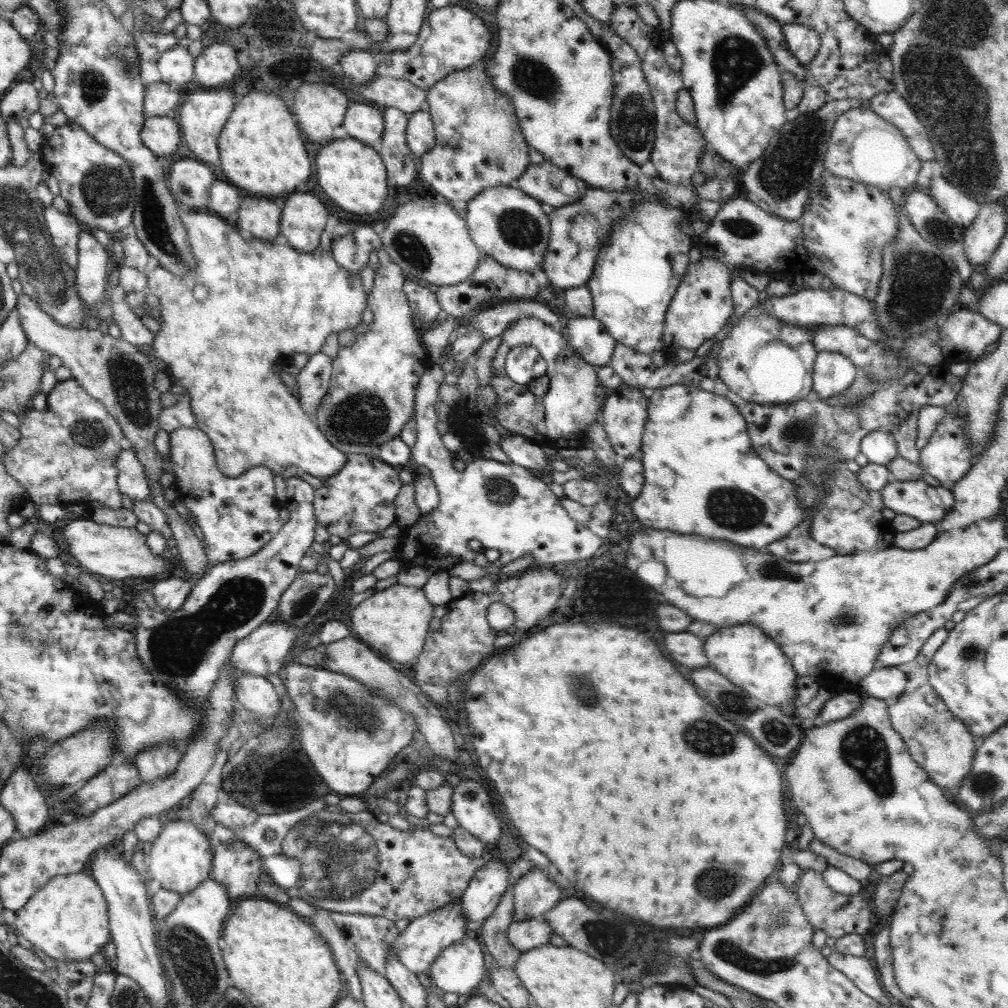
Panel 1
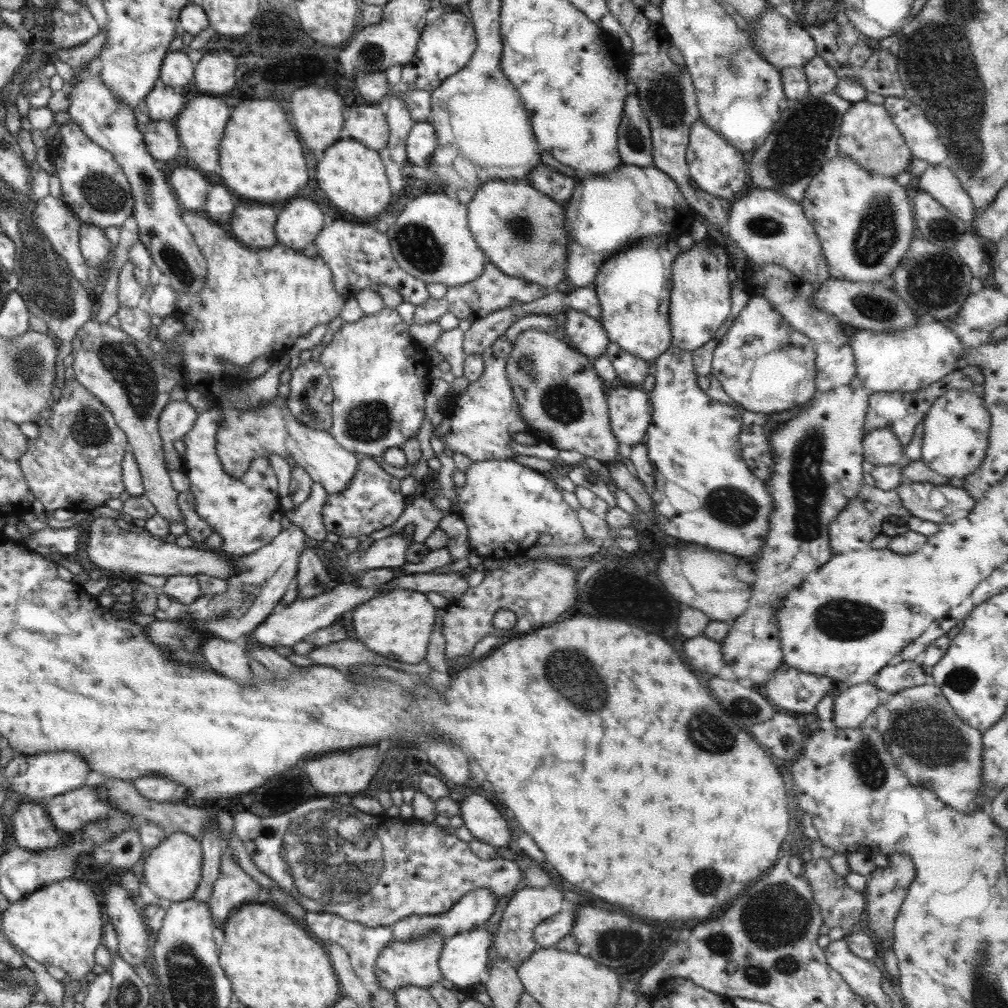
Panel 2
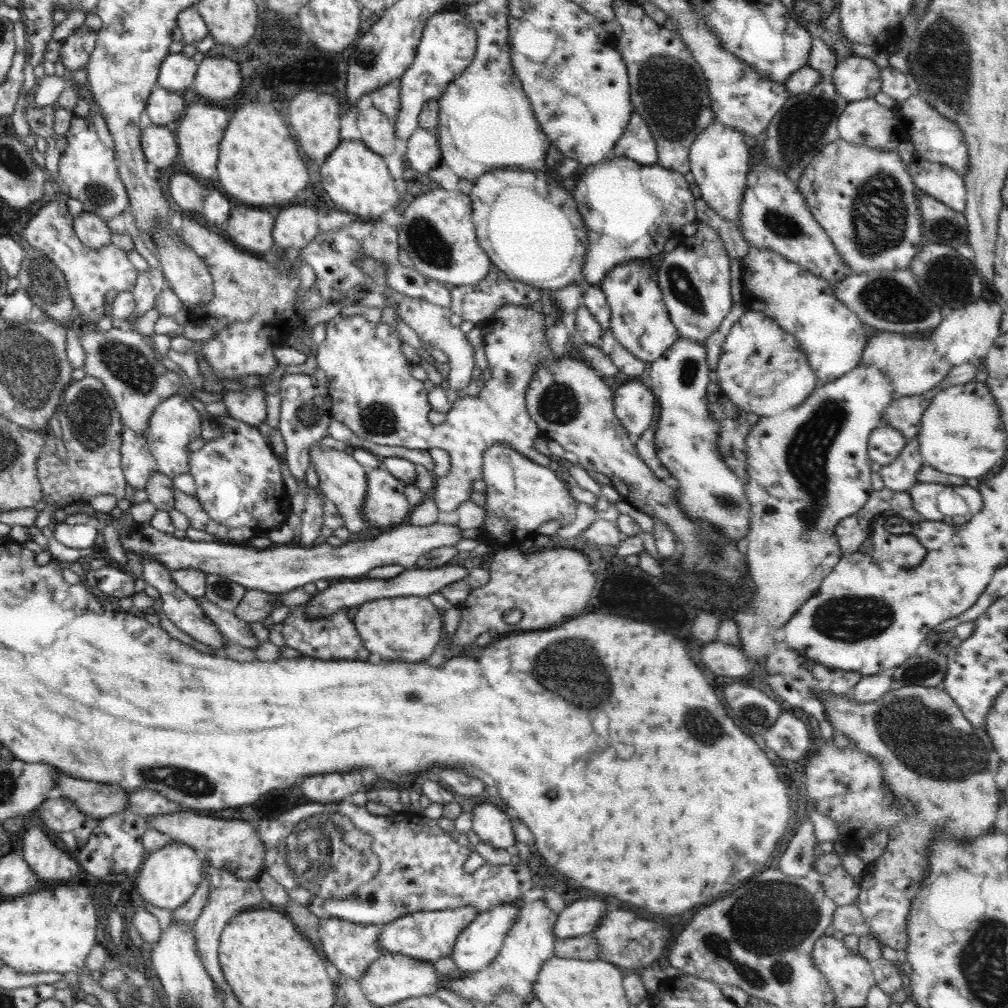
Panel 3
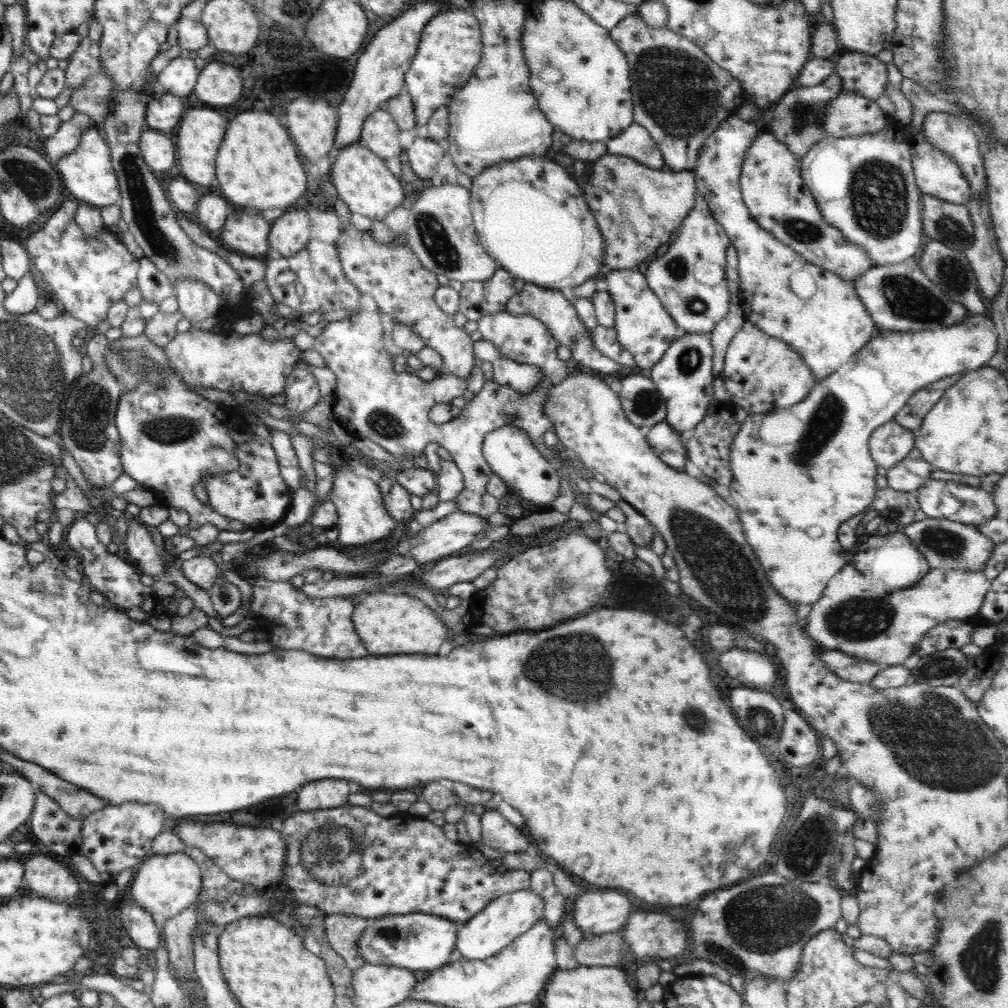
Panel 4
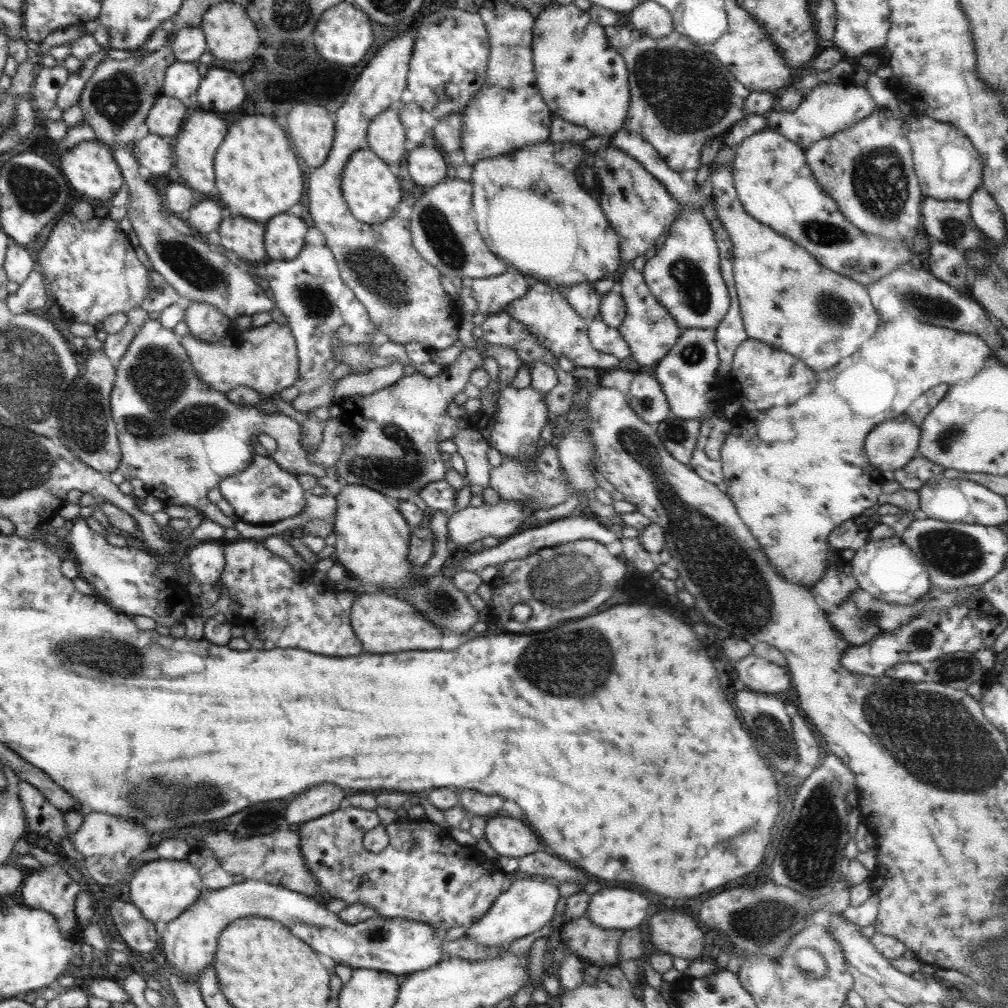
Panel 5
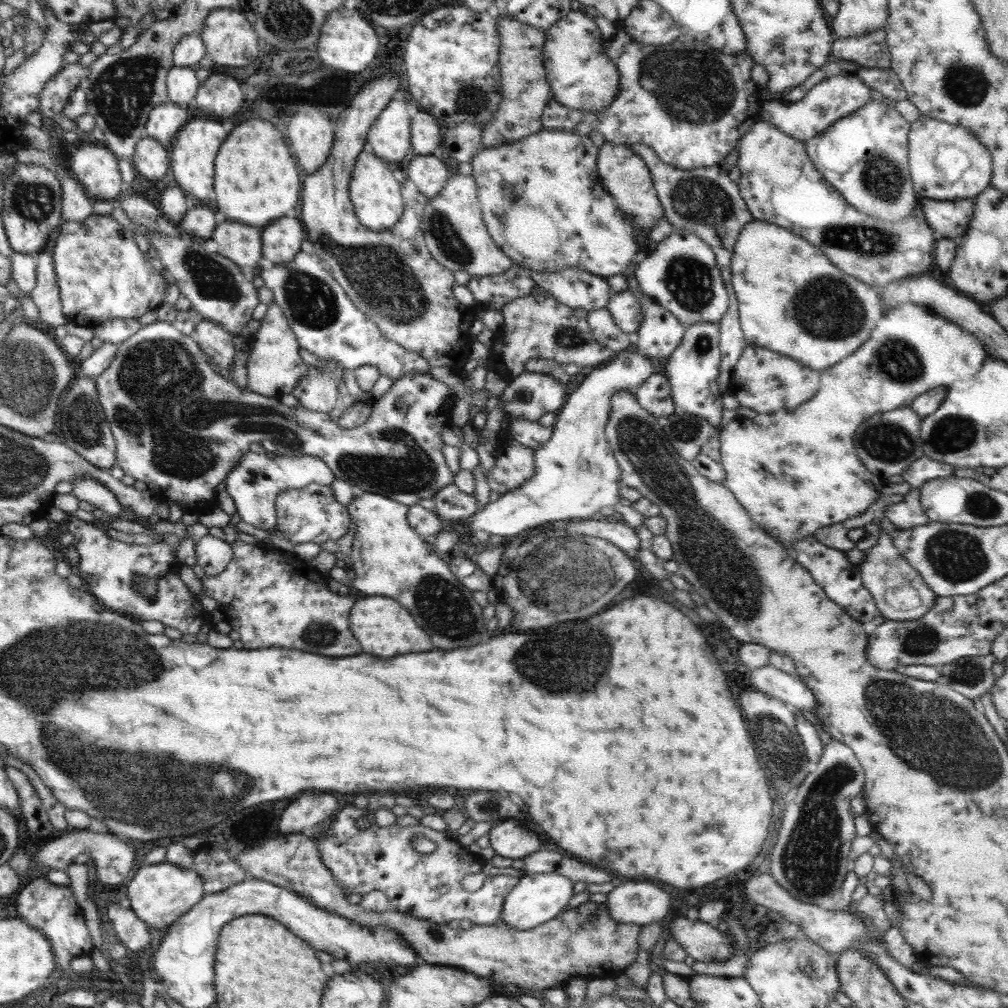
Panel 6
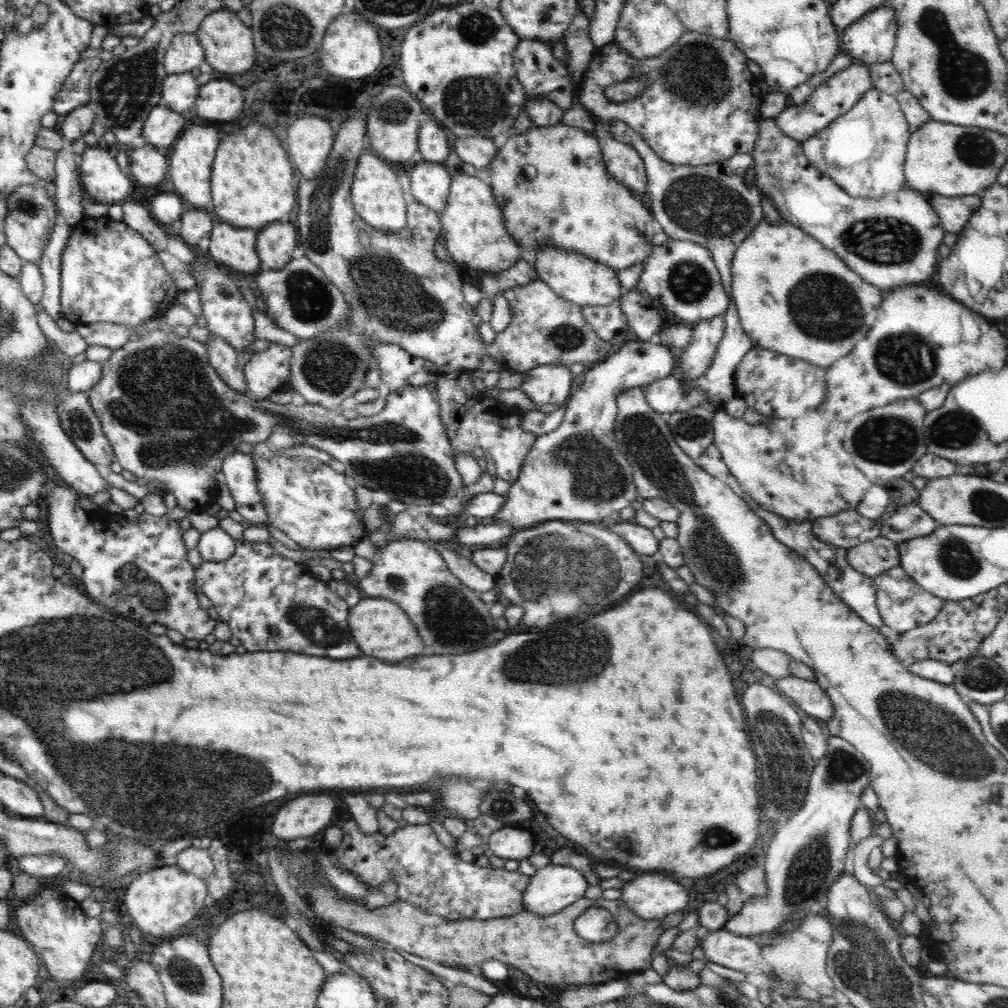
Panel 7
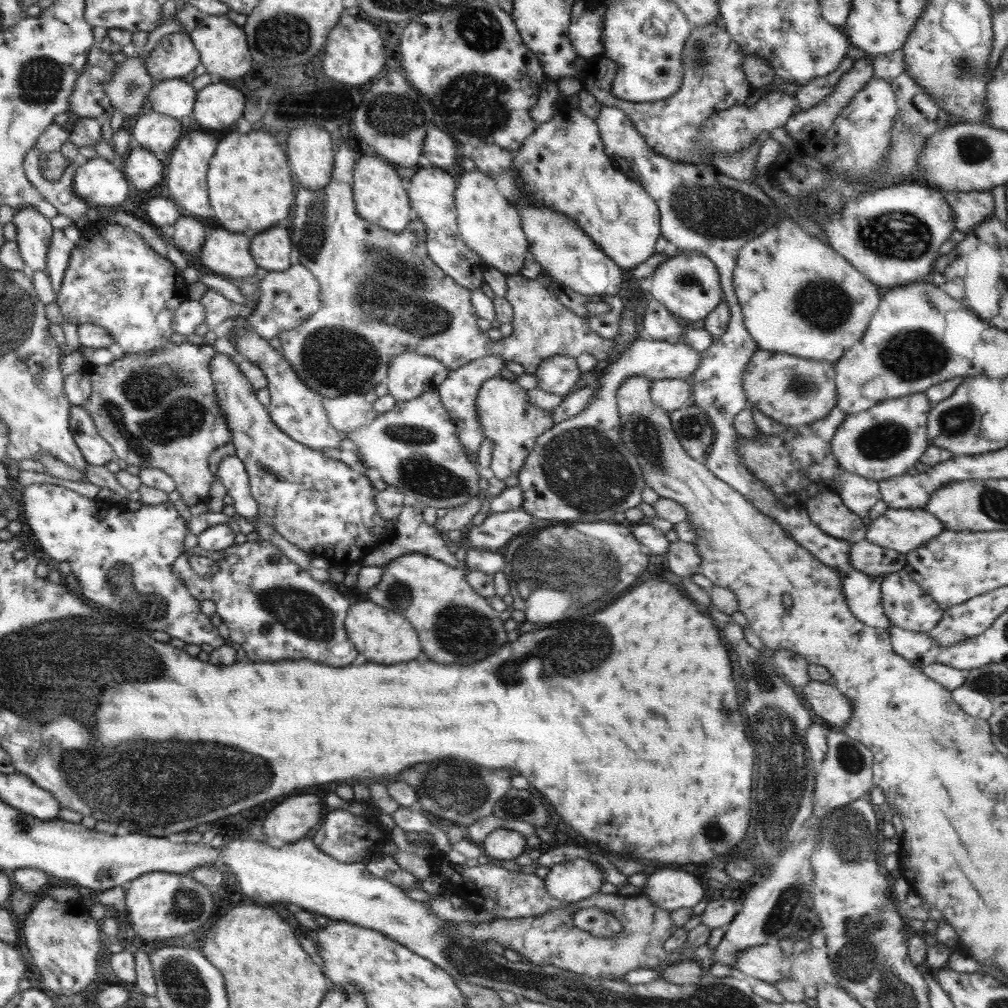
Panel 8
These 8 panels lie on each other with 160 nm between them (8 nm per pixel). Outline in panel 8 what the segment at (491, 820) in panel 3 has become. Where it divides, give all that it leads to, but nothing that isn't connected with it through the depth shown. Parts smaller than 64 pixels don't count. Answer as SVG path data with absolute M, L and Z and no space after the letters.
M500 828L491 832L480 845L482 852L498 860L513 860L524 853L526 838L515 830Z

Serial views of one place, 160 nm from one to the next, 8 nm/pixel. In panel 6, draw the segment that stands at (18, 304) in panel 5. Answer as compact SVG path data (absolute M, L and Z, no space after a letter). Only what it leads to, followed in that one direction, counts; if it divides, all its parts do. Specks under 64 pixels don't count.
M41 252L35 259L36 286L28 295L38 307L38 320L46 322L52 328L66 325L68 320L62 312L52 255Z

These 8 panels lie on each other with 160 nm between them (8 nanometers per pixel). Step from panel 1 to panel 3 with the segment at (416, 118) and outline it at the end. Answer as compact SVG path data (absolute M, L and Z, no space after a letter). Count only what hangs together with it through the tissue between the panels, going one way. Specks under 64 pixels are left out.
M418 127L418 130L410 136L408 152L405 156L410 166L422 174L428 174L429 170L436 168L442 162L437 139L422 127Z

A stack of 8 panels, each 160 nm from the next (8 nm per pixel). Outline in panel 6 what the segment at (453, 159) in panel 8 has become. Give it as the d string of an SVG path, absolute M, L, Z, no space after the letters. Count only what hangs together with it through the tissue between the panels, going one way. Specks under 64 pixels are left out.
M423 110L412 116L411 146L414 147L415 155L432 156L436 148L443 145L439 123Z

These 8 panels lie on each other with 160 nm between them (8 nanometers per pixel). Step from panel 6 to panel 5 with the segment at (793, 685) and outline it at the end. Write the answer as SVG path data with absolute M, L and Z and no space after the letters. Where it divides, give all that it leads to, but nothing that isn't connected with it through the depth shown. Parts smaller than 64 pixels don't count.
M752 654L736 662L738 678L751 691L770 693L786 692L792 684L787 667L783 667Z

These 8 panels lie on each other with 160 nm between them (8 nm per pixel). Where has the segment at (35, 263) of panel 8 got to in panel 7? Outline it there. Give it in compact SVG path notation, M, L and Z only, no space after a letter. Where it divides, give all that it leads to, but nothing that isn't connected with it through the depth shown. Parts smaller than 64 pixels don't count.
M18 186L18 190L14 190L6 201L8 212L3 225L6 245L10 246L19 258L38 264L48 244L51 229L59 217L57 207L42 186Z

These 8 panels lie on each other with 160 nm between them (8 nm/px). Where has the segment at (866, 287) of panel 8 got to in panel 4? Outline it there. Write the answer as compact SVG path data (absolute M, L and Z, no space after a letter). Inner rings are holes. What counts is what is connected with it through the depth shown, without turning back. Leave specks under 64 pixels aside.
M738 113L726 118L724 122L720 122L720 126L701 146L697 154L698 164L694 165L692 169L696 176L697 193L706 199L714 220L723 226L729 244L732 244L737 250L742 310L747 320L767 335L784 341L802 357L802 360L811 368L814 377L822 380L836 372L871 339L875 322L861 299L858 298L852 281L847 281L829 270L806 262L805 258L801 258L797 252L779 242L769 231L764 230L746 208L739 185L739 177L746 151L759 134L758 126L752 121L741 120ZM794 270L808 270L814 276L817 291L812 298L800 298L789 288L788 275L792 274Z

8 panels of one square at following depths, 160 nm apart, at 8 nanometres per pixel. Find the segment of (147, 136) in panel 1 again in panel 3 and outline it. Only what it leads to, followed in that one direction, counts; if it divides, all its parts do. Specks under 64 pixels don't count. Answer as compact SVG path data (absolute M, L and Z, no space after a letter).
M152 124L142 129L141 146L144 156L158 168L168 168L179 156L174 128Z

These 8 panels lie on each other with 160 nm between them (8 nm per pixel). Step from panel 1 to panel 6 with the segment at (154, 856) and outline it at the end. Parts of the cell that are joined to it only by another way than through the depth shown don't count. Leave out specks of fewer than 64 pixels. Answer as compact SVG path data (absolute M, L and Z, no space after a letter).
M167 862L144 866L138 872L134 872L134 875L129 879L130 908L149 928L158 929L163 933L192 906L200 902L206 893L203 889L203 880L196 871Z

